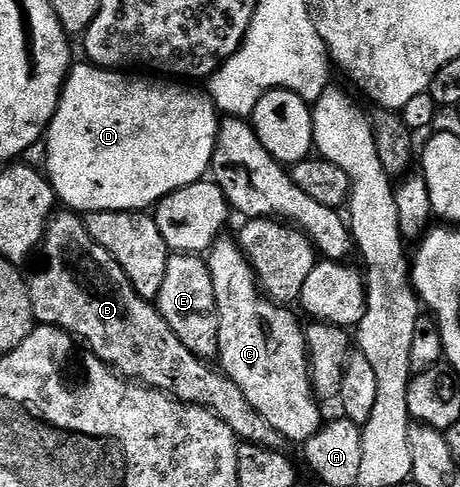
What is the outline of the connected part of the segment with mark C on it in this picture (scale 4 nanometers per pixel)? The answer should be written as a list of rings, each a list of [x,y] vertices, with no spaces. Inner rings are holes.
[[[220,238],[211,245],[205,256],[207,269],[213,278],[213,294],[215,295],[215,315],[219,318],[219,355],[218,367],[224,376],[229,377],[245,394],[249,406],[281,434],[284,441],[291,440],[296,446],[307,443],[313,434],[317,434],[325,423],[325,417],[319,413],[320,401],[311,387],[311,373],[307,358],[307,337],[304,325],[299,325],[297,317],[286,307],[272,302],[261,291],[257,277],[251,267],[250,260],[243,255],[234,239]]]

